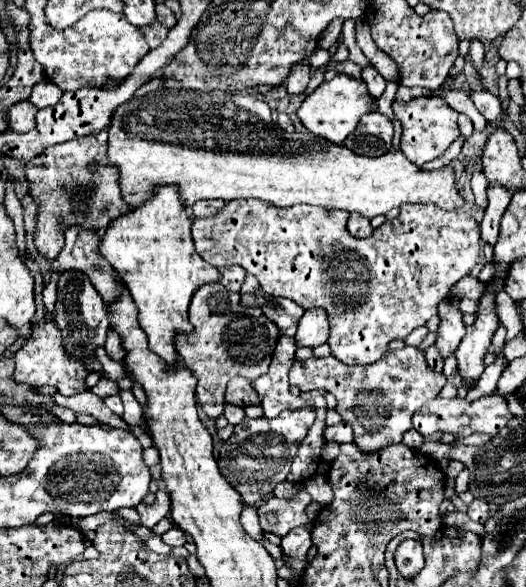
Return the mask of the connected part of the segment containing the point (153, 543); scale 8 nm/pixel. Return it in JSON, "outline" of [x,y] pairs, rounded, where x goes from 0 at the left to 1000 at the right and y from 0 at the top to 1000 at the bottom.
{"outline":[[[304,913],[270,917],[270,923],[274,923],[274,930],[278,930],[281,937],[289,937],[289,940],[297,940],[297,944],[323,944],[323,937],[327,937],[327,934],[319,934],[319,930],[308,923]]]}

